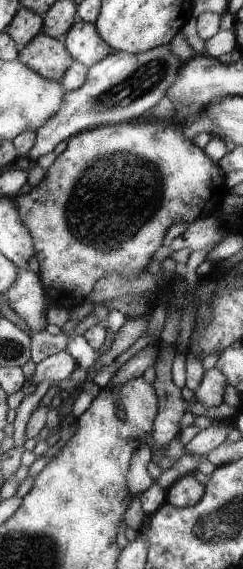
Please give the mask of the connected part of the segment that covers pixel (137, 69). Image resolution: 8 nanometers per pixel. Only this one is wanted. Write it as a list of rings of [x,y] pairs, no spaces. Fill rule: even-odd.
[[[169,45],[143,53],[118,51],[108,55],[89,67],[86,82],[80,88],[67,92],[64,106],[35,131],[36,142],[26,157],[34,164],[40,156],[52,152],[57,144],[67,141],[78,132],[142,120],[147,111],[166,96],[168,88],[177,80],[178,68],[181,68],[182,62],[181,58],[170,52]]]

